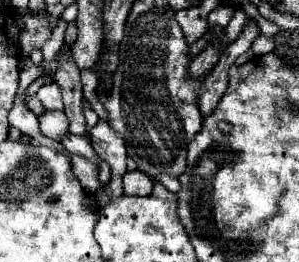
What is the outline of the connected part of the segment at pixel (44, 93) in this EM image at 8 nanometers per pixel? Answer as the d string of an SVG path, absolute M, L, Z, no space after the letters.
M48 83L48 85L40 87L40 91L36 95L38 95L38 99L42 101L42 105L46 109L62 109L64 107L62 93L60 93L60 89L58 89L56 83Z

